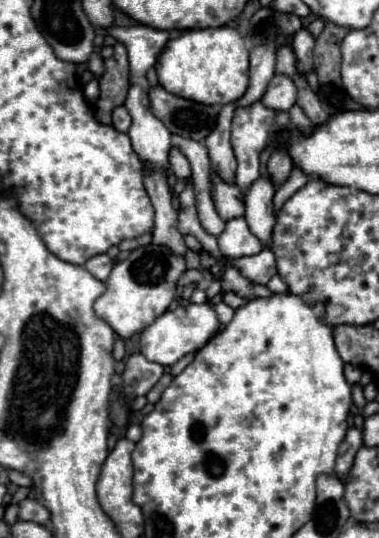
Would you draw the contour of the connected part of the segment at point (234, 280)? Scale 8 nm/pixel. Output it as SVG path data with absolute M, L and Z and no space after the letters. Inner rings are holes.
M225 268L225 274L223 274L223 290L235 290L239 296L245 296L245 298L269 298L271 296L271 290L267 290L267 286L255 286L255 284L249 284L235 268Z

